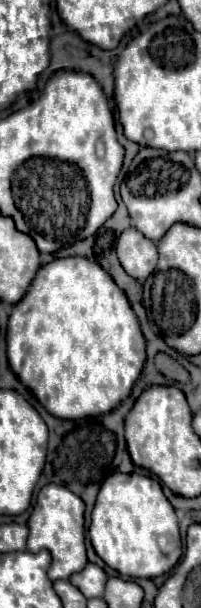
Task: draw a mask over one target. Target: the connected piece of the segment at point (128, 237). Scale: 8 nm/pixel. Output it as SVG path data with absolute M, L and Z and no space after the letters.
M128 228L120 234L116 252L122 268L138 282L144 282L154 272L158 262L156 244L150 238L142 236L142 232L136 228Z

